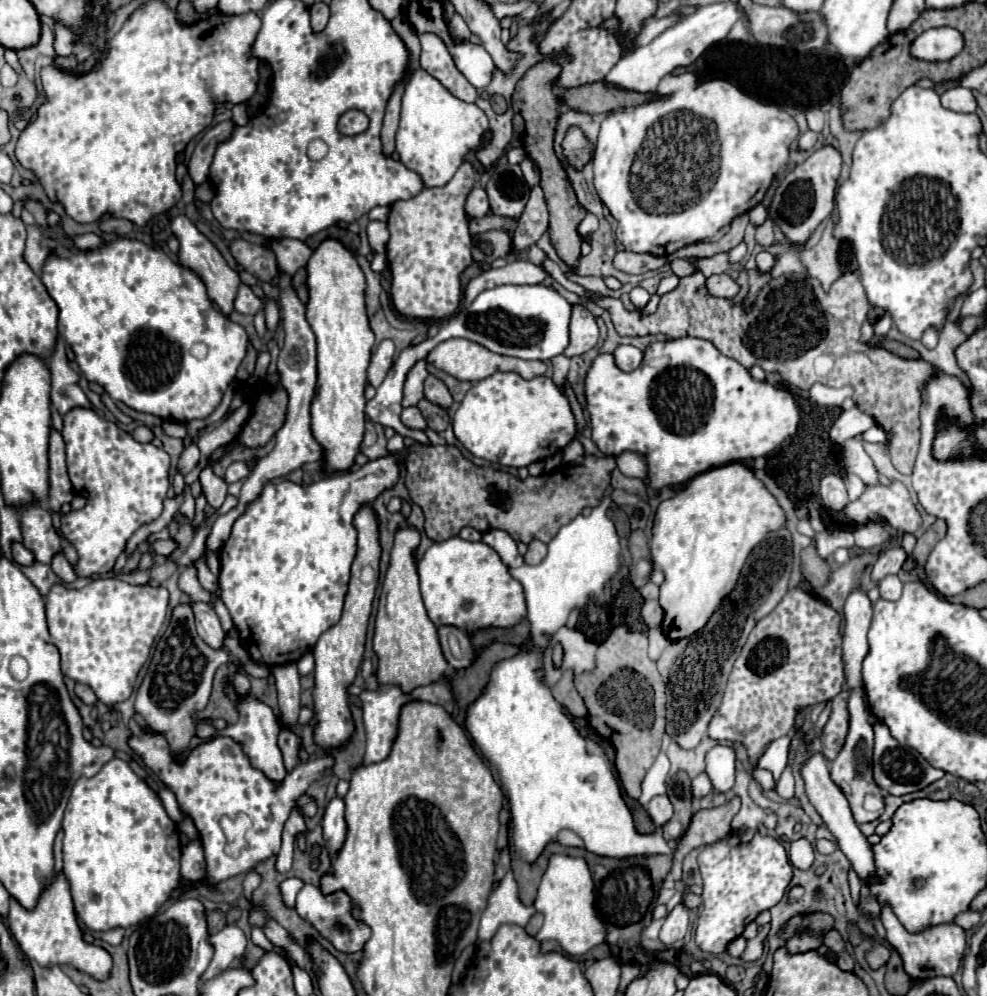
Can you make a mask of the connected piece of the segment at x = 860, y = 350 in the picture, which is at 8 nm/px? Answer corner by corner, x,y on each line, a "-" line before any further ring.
546,259
543,267
548,271
552,278
566,290
571,290
579,296
591,298
595,304
601,308
609,310
611,320
615,324
615,330
619,334
665,334
669,338
683,338
683,336
695,336
703,338
715,344
715,348
729,356
735,358
739,364
745,368
751,366
761,366
765,372
779,372
789,384
809,390
815,382
821,382
831,388
839,386
853,386
855,390
855,404
861,408
861,412
869,414
883,430
893,432
891,440
891,462
901,474
911,474
917,448
919,448
919,406
921,406
921,396
919,390
923,388
925,380
933,372
933,364
925,360
905,360
883,346
873,346
869,342
861,342
861,324
867,318
869,312
869,300
865,294
865,288
861,284
861,278
857,272
843,272
839,280
833,282
829,292
823,292
819,280
807,276
807,274
785,274
779,278
773,278
757,296
757,304
749,308
749,312
743,312
741,304
731,304
727,298
715,298
705,292
705,276
701,270
693,272
691,276
685,276
679,280
679,286
671,290
669,294
661,296
659,308
651,316
639,316
639,312
627,312
623,302
619,298
611,296
595,296
593,292
571,282
559,266
551,259

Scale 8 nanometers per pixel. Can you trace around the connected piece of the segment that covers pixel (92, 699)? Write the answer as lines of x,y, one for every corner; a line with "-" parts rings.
77,684
77,686
75,686
75,694
77,694
85,704
95,704
95,702
97,702
95,692
93,692
87,684

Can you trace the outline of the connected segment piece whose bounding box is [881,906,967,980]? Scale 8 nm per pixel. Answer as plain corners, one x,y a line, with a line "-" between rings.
885,906
881,910
881,922
887,930
887,940
889,944
899,952
905,972
913,980
925,980
925,978
935,978
935,976
953,976
963,962
965,948
967,948
967,934
961,926
957,924
941,924
927,928
925,932
911,934
903,928
903,924
895,918
895,914

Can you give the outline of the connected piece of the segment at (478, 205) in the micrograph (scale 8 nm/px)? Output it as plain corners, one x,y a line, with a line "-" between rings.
475,186
469,196
467,196
467,204
465,204
467,216
469,218
483,218
489,214
489,200
487,200
487,192
479,186

